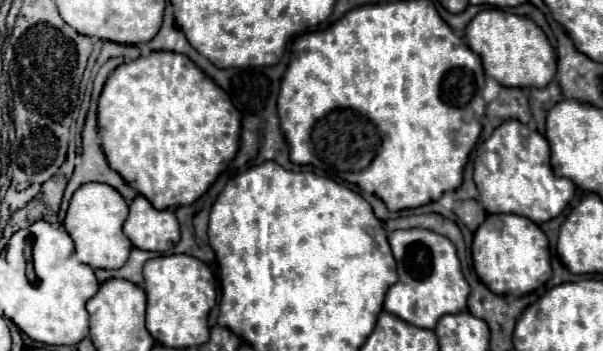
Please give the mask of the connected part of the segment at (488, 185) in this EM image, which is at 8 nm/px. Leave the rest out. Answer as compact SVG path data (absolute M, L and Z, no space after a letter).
M503 121L493 135L479 145L473 181L479 191L477 201L487 213L515 213L535 223L545 223L557 217L575 189L571 179L553 175L547 139L521 121Z

